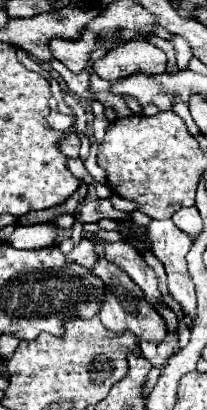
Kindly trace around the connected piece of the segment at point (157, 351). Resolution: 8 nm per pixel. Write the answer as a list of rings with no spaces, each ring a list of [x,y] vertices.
[[[168,334],[168,340],[164,344],[140,344],[144,358],[152,364],[152,368],[158,368],[160,372],[168,366],[168,360],[172,354],[178,352],[178,338]]]

